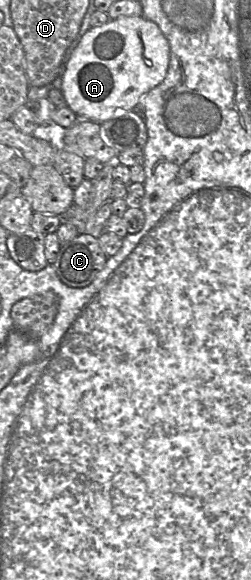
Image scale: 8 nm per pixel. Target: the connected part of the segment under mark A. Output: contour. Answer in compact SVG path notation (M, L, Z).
M122 16L110 19L104 25L91 27L81 37L66 64L61 92L65 97L67 107L79 119L103 123L116 114L135 109L143 96L164 80L169 60L169 42L156 23L143 16Z

